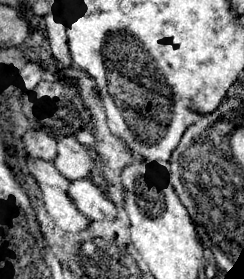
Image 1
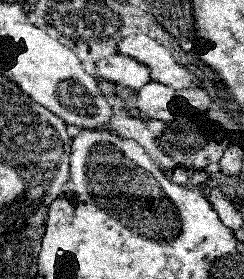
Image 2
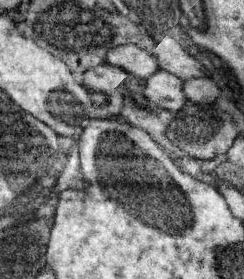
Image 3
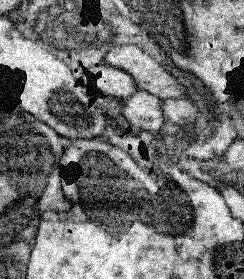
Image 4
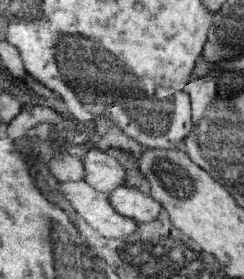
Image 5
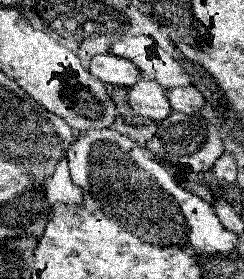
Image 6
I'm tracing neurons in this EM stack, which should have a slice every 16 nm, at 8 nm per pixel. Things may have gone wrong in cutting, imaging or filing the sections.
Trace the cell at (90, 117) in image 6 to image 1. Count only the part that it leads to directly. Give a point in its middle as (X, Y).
(160, 227)

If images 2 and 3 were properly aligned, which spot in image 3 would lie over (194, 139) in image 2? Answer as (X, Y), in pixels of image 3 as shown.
(204, 129)

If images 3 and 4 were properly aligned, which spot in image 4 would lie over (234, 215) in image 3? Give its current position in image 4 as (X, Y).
(233, 215)

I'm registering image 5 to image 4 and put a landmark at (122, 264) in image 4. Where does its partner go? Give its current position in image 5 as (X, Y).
(131, 11)

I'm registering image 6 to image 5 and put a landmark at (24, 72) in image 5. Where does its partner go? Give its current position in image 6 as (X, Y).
(213, 203)

